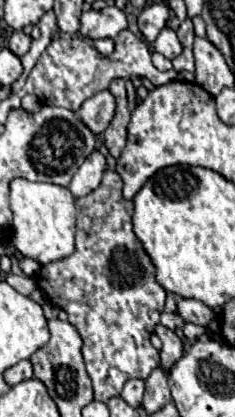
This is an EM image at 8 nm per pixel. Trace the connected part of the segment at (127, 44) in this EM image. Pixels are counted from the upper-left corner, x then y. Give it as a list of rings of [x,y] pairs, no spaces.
[[[129,30],[119,32],[119,36],[115,38],[115,52],[111,56],[99,54],[89,42],[85,42],[79,36],[67,36],[67,38],[63,36],[61,40],[55,38],[47,46],[47,50],[39,56],[37,64],[33,66],[33,70],[27,76],[23,94],[35,94],[41,104],[63,106],[63,108],[69,108],[75,112],[75,110],[79,110],[83,100],[95,96],[101,90],[107,90],[107,86],[113,78],[131,78],[131,76],[149,78],[155,86],[161,86],[161,84],[175,80],[177,72],[175,70],[159,72],[151,64],[151,52],[149,52],[145,40],[131,34]]]

